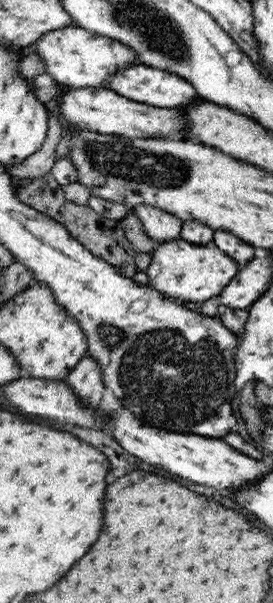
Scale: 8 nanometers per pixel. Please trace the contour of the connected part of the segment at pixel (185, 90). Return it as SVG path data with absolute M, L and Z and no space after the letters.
M134 64L132 67L126 67L124 71L118 71L110 78L107 84L110 90L121 93L122 96L130 100L138 101L142 104L154 105L158 108L182 108L190 106L190 103L198 102L201 98L197 89L189 81L184 80L174 73L163 71L141 64Z

